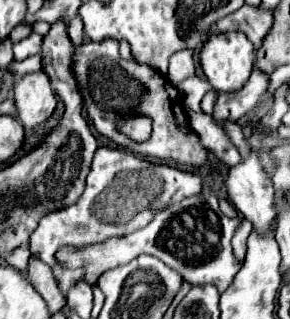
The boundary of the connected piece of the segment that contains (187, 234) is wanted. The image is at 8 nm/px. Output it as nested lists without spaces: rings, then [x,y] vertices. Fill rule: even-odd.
[[[197,194],[157,212],[155,218],[141,230],[127,236],[115,236],[101,244],[91,246],[63,246],[57,250],[55,260],[69,270],[83,268],[87,284],[95,284],[97,278],[115,266],[131,262],[135,256],[151,254],[163,260],[171,270],[179,272],[183,280],[191,284],[213,284],[219,292],[225,292],[239,272],[239,264],[231,250],[231,238],[239,228],[241,218],[227,218],[217,204],[215,194]]]

